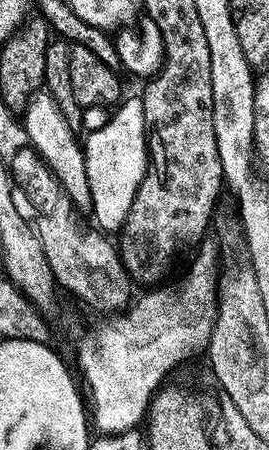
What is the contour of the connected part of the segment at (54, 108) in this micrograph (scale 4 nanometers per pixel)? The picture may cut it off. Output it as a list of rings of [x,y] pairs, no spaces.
[[[43,92],[32,99],[29,108],[24,112],[24,125],[30,142],[38,150],[38,157],[62,181],[66,197],[74,203],[75,207],[89,207],[92,193],[86,167],[86,151],[80,138],[78,142],[79,135],[70,127],[68,120],[64,120],[64,112],[60,112],[60,104],[56,104],[56,100],[49,92]]]

